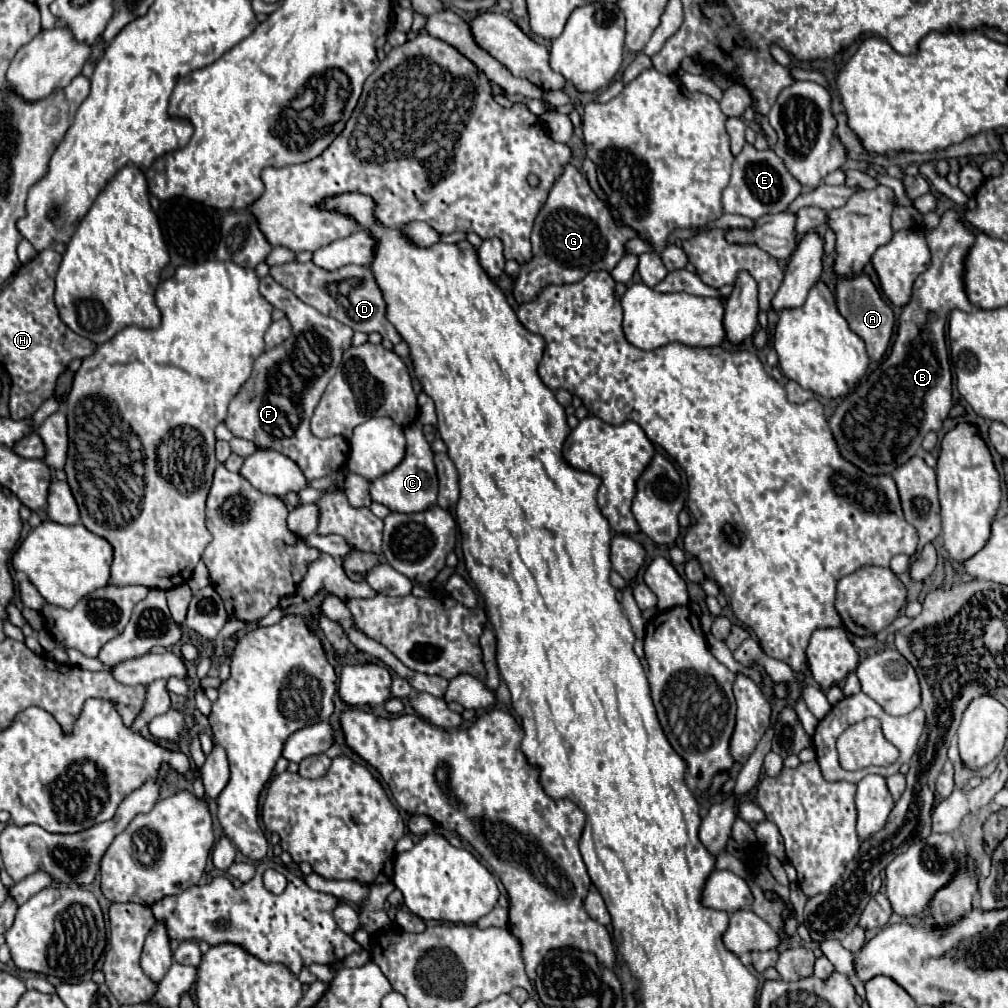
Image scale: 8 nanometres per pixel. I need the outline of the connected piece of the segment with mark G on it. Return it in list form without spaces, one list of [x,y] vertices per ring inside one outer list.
[[[569,164],[535,218],[531,234],[533,260],[521,266],[515,280],[513,296],[517,304],[535,300],[537,294],[549,284],[573,284],[583,280],[593,270],[611,272],[625,256],[625,242],[629,238],[635,238],[635,232],[627,230],[627,226],[615,224],[609,208],[591,190],[587,178]]]

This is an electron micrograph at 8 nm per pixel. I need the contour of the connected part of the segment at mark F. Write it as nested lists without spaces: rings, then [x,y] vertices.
[[[269,274],[261,278],[259,290],[267,302],[279,310],[285,310],[293,332],[283,344],[263,352],[255,360],[249,380],[229,402],[229,416],[225,418],[225,426],[233,436],[253,442],[259,450],[277,450],[289,456],[301,468],[307,480],[337,472],[347,462],[347,440],[343,436],[319,440],[311,434],[309,420],[329,380],[335,376],[343,352],[351,348],[353,330],[347,324],[325,316],[313,306],[301,302],[293,292],[283,288]]]

